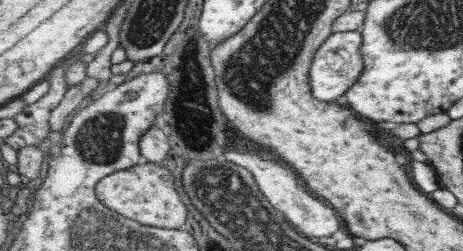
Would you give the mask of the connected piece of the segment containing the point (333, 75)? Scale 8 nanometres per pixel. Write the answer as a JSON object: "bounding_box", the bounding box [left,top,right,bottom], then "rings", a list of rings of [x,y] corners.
{"bounding_box":[312,31,365,103],"rings":[[[359,31],[333,32],[329,36],[324,45],[316,52],[312,62],[312,94],[315,99],[331,103],[331,100],[335,100],[335,98],[339,100],[339,96],[343,96],[343,92],[352,89],[362,68],[365,68],[365,63],[361,59],[361,44],[363,44],[363,37]]]}

